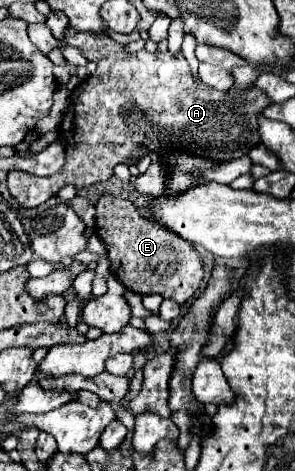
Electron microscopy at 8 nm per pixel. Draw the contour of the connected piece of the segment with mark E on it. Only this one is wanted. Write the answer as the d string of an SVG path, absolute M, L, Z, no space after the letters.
M103 195L95 203L95 211L95 233L107 245L111 273L129 291L139 289L135 293L141 295L159 293L179 305L187 303L195 295L203 279L203 259L187 241L167 229L161 229L155 221L145 219L127 199Z

